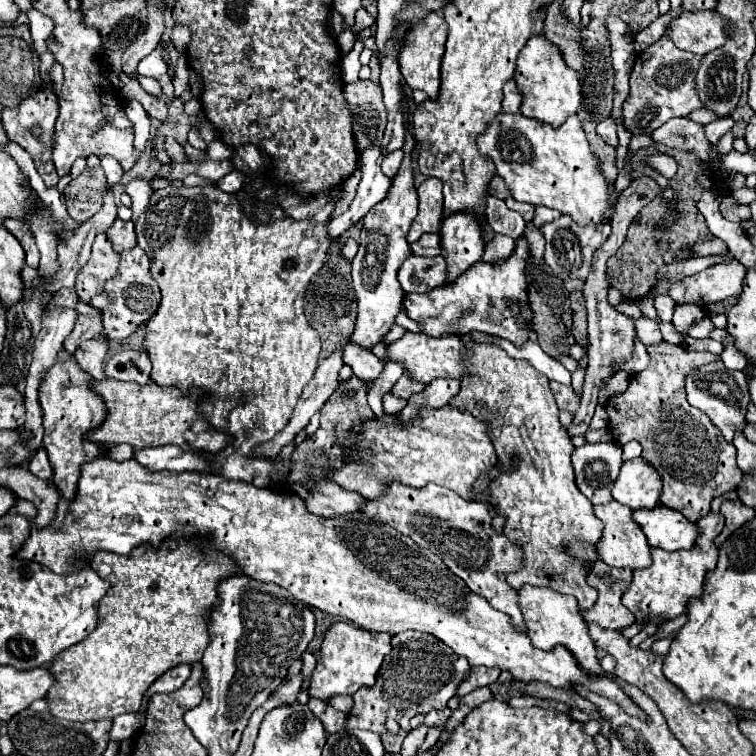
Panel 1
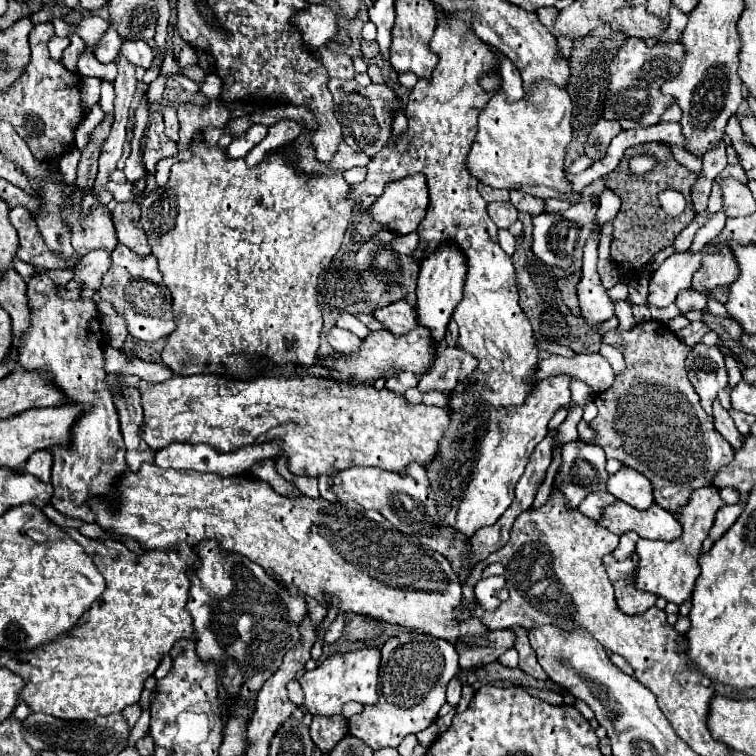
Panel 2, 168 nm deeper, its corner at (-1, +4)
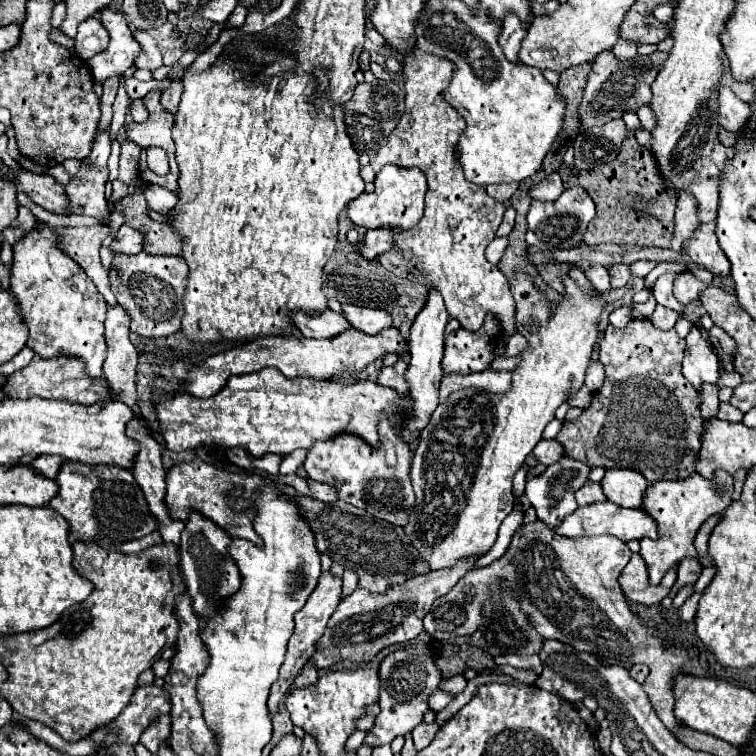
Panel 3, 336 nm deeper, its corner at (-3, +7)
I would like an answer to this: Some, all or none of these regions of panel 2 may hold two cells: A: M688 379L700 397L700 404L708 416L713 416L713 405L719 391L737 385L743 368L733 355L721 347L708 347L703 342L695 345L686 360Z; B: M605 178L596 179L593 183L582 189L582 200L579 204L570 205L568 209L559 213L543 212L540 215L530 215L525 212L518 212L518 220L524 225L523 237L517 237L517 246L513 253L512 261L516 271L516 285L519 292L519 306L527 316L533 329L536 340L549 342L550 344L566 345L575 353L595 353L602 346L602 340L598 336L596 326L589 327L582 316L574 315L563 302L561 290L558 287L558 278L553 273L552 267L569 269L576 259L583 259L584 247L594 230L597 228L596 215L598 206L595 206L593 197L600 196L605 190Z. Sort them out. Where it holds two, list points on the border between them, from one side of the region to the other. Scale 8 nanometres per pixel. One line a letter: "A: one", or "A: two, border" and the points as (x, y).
A: two, border (725, 353), (723, 361), (728, 375), (728, 387)
B: two, border (532, 216), (531, 249), (551, 267)

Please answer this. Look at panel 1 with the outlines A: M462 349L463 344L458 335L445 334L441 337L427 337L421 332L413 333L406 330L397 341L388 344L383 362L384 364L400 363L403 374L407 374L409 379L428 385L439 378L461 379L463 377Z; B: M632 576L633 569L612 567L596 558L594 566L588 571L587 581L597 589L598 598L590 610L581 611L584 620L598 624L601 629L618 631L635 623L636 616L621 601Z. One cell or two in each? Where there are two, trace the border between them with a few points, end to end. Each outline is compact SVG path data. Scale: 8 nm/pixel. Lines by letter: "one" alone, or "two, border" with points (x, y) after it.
A: one
B: one

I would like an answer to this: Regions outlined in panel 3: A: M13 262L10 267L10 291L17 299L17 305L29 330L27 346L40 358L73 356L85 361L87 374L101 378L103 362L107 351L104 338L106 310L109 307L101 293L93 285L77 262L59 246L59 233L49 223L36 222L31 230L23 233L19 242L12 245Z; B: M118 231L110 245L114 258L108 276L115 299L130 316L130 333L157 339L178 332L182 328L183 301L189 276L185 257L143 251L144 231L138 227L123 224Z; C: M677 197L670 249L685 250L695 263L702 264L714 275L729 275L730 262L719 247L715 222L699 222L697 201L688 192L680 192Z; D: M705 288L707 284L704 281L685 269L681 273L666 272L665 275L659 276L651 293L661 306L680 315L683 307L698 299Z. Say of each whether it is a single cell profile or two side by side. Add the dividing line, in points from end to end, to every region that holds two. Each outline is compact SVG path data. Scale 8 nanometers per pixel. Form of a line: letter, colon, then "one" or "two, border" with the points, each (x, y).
A: one
B: two, border (142, 251), (137, 253), (117, 252), (114, 254)
C: two, border (700, 223), (682, 242), (682, 248)
D: two, border (676, 273), (672, 283), (672, 293), (683, 306)

